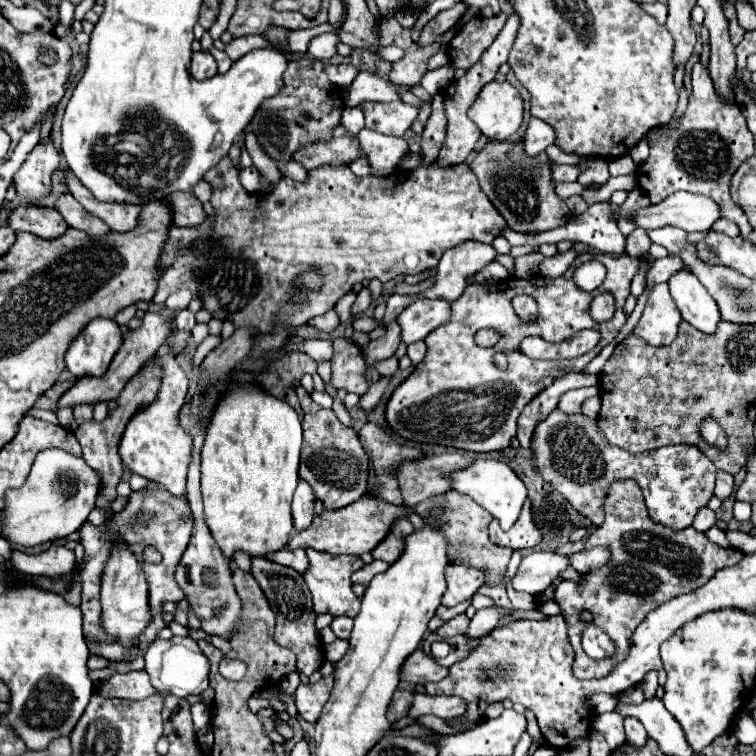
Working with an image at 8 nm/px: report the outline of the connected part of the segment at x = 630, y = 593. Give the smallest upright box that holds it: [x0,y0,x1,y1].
[554,480,744,678]

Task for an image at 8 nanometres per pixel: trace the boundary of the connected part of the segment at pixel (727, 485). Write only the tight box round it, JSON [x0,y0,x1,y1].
[714,470,734,500]

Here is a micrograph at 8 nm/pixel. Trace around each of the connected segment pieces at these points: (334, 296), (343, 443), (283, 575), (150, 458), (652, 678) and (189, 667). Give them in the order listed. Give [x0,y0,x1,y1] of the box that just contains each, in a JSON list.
[[152,156,506,334],[294,384,368,510],[252,558,324,676],[120,344,192,498],[642,672,658,700],[144,636,210,698]]

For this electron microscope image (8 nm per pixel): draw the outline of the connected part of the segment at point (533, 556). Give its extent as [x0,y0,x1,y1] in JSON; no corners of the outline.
[512,552,568,596]

